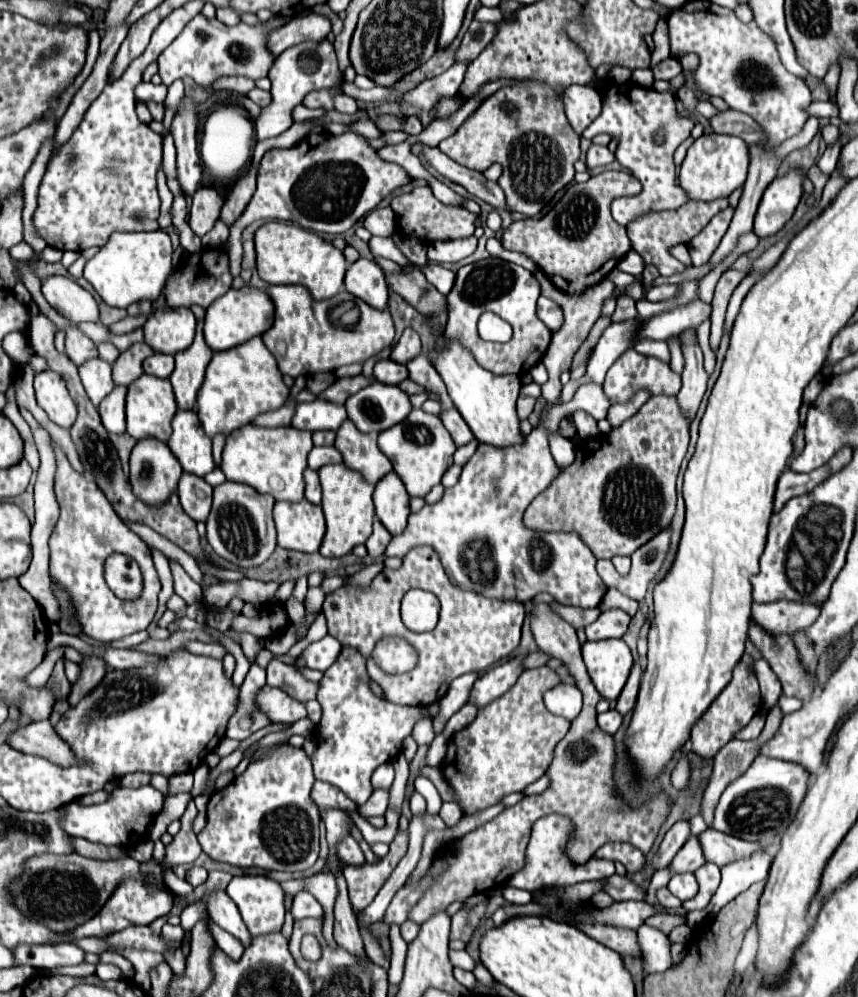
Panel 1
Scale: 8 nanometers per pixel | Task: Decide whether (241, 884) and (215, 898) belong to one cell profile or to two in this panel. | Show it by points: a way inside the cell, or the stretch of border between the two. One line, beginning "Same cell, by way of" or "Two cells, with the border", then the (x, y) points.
Two cells, with the border (226, 890), (228, 897), (238, 906), (240, 915), (253, 937)

